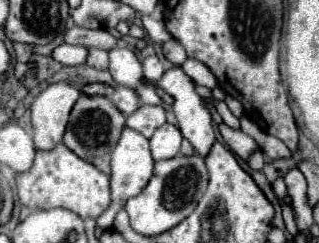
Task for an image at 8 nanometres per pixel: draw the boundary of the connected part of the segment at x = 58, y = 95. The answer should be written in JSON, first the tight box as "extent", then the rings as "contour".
{"extent":[31,82,81,150],"contour":[[[59,82],[35,98],[31,106],[35,150],[53,150],[63,140],[69,112],[81,94],[79,86]]]}

